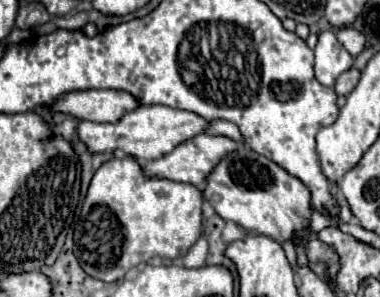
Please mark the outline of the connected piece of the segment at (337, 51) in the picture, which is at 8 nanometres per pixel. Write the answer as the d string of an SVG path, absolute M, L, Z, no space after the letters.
M335 32L319 34L319 42L315 46L315 78L323 86L333 86L337 76L349 70L353 64L351 54L337 42Z

